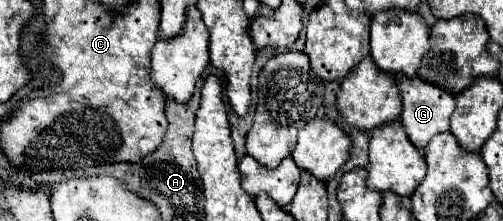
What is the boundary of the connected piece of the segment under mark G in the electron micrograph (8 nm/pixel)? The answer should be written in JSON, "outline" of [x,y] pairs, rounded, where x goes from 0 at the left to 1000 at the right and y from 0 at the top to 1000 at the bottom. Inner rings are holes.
{"outline":[[[823,339],[823,357],[815,357],[815,376],[791,376],[791,394],[799,403],[799,566],[815,620],[815,638],[831,665],[843,674],[847,647],[879,602],[891,593],[895,575],[895,520],[907,484],[907,448],[899,430],[887,430],[887,412],[871,412],[871,394],[863,394],[859,376],[839,376],[839,357],[831,357],[831,339]]]}

